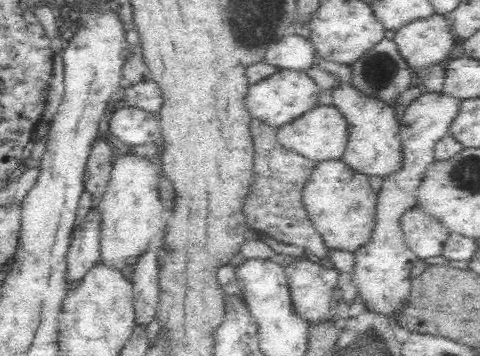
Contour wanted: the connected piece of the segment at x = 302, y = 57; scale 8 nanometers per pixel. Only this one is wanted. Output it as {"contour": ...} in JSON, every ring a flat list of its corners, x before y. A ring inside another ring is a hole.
{"contour":[[293,33,271,43,262,60,275,68,306,71,316,64,317,54,311,40]]}

